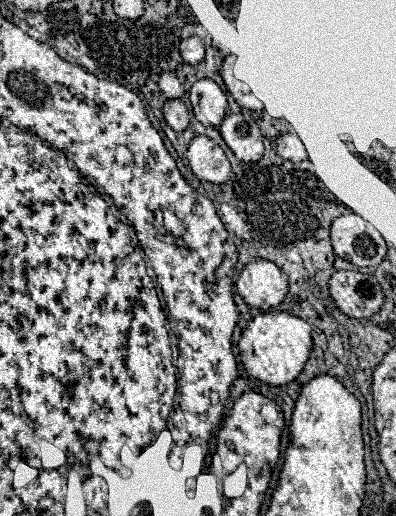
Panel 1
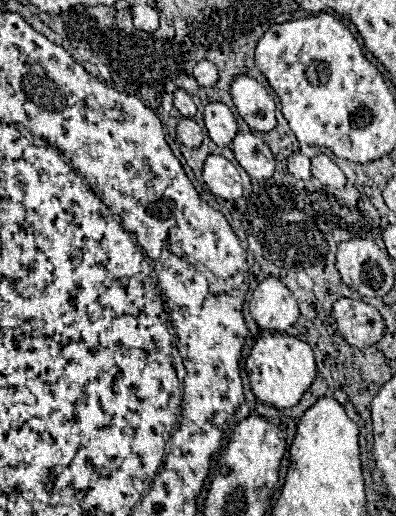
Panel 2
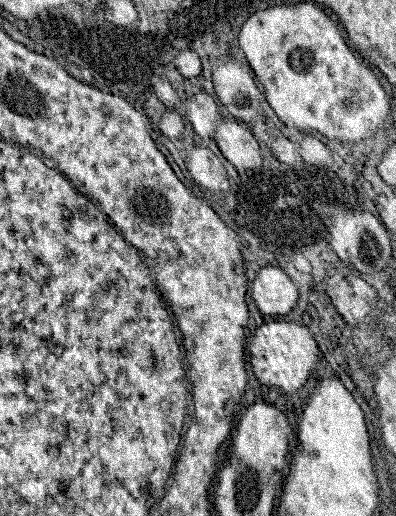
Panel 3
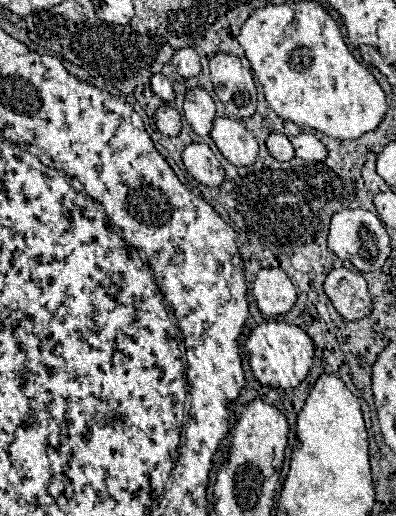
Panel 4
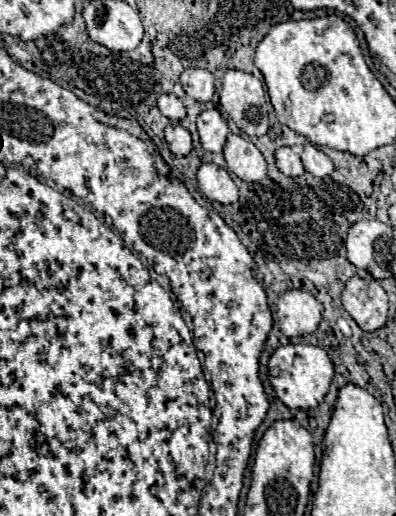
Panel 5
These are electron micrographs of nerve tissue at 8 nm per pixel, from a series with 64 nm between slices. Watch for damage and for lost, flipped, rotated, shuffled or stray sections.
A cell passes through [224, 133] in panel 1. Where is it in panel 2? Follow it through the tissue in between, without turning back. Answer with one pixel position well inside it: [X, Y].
[255, 156]

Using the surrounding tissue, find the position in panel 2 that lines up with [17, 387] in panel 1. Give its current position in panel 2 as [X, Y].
[24, 402]

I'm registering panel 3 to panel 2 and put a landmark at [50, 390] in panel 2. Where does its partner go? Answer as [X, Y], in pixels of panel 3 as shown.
[52, 396]

